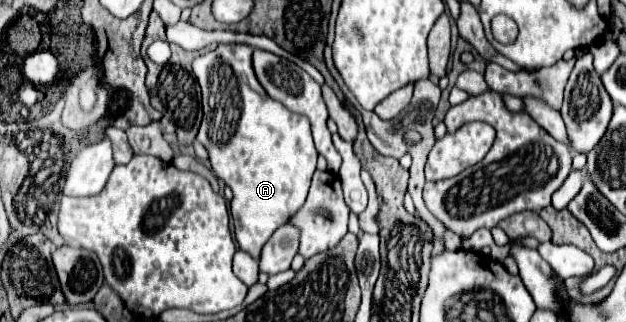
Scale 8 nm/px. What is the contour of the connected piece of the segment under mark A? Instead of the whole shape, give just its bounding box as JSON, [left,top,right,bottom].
[192,45,318,259]

